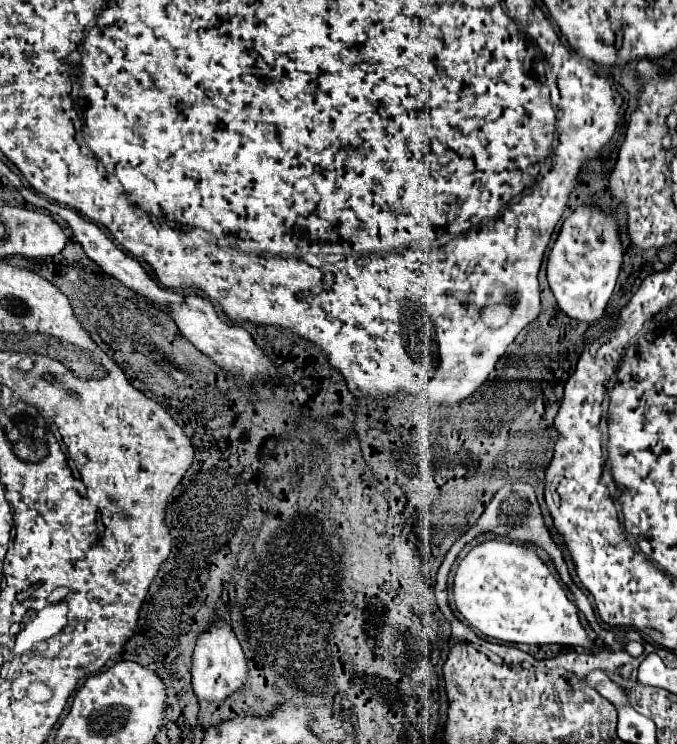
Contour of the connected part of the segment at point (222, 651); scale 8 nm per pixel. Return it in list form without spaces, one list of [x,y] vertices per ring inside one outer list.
[[[213,621],[207,631],[197,637],[191,665],[191,681],[195,695],[205,701],[223,701],[235,689],[243,687],[247,677],[247,661],[243,649],[233,633],[233,629],[225,621]]]

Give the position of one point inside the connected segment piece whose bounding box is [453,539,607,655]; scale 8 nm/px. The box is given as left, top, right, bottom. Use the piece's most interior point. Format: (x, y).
(511, 596)

